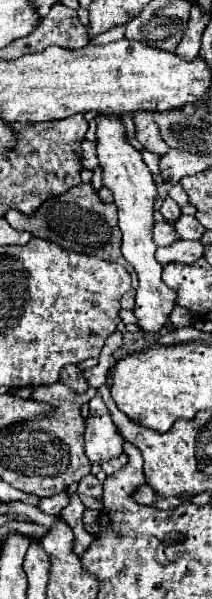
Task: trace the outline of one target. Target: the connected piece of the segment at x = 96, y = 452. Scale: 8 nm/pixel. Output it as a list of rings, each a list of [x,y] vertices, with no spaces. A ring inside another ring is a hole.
[[[94,396],[90,402],[90,414],[86,418],[84,450],[90,462],[106,462],[122,454],[122,436],[118,434],[116,424],[110,420],[110,412],[100,396]]]

